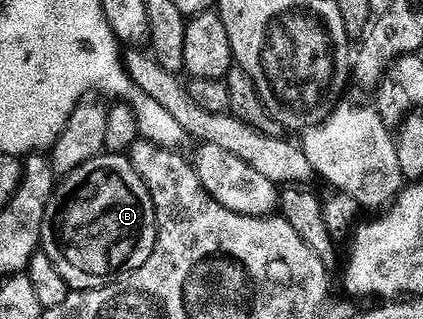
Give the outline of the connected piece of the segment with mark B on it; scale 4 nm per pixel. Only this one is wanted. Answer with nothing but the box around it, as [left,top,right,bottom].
[39,153,159,293]

